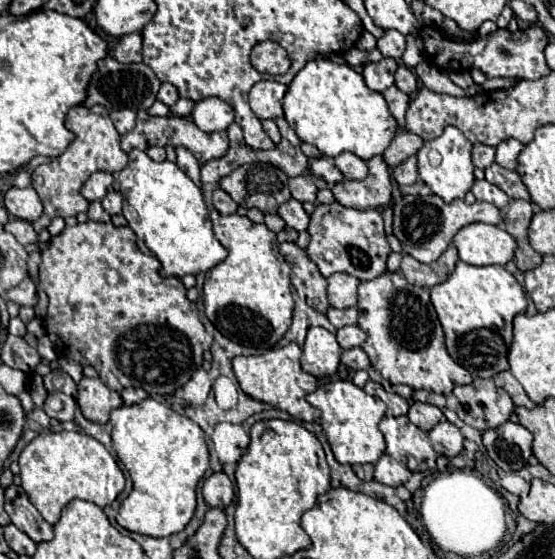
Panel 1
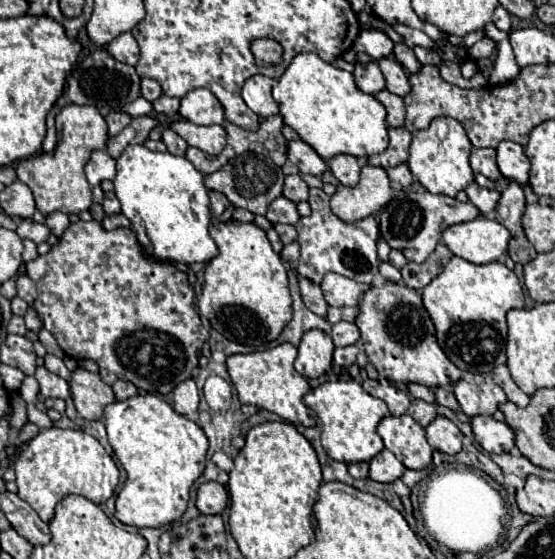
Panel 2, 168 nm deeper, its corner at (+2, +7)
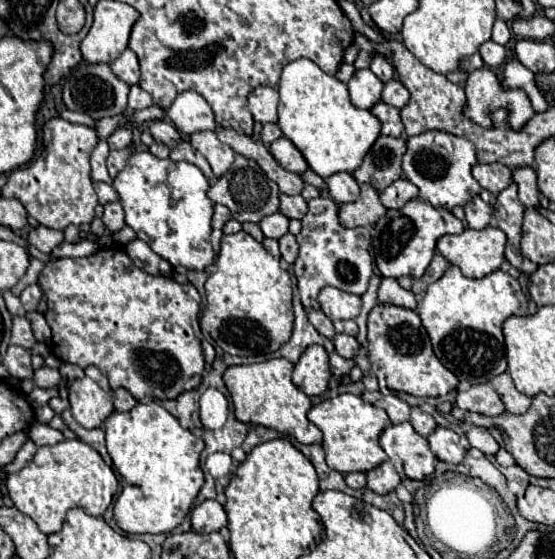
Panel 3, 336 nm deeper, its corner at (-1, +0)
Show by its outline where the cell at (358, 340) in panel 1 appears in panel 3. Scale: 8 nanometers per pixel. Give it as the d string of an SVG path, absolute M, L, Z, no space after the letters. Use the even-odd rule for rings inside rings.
M337 334L333 342L335 342L337 354L341 354L343 358L355 358L357 356L357 350L359 350L357 338L347 336L347 334Z

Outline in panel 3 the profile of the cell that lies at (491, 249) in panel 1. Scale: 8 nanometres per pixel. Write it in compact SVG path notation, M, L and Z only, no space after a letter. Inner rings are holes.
M493 226L483 230L465 228L461 234L441 236L437 250L467 278L483 278L503 264L505 240L505 234Z

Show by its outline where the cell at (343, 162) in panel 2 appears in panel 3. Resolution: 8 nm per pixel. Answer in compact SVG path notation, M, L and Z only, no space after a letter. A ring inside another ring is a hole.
M337 172L329 176L325 182L327 182L327 192L331 200L335 200L337 204L355 202L359 198L359 184L349 172Z

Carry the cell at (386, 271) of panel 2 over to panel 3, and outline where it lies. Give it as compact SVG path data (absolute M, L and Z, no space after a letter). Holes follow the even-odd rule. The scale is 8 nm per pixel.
M383 278L381 284L379 284L379 290L377 290L377 302L379 304L393 304L393 306L401 306L401 308L409 308L409 310L415 310L417 302L415 302L415 296L407 290L403 290L397 280L387 280Z

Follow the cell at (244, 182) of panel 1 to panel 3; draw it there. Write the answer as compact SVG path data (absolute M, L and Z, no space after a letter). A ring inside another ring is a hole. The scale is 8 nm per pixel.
M237 156L233 166L229 168L227 176L221 176L211 188L209 198L215 204L223 204L231 210L233 218L241 224L245 222L259 222L261 218L275 214L279 210L279 188L273 180L267 180L263 176L263 170L253 160L243 160L243 156Z

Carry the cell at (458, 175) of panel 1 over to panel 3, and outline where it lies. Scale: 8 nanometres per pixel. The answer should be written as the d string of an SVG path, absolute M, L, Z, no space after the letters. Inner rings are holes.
M431 130L419 136L409 136L405 140L407 150L403 154L403 176L419 188L419 198L427 200L435 208L451 210L455 206L465 206L473 196L481 192L479 182L471 176L471 168L477 164L475 148L469 140Z

